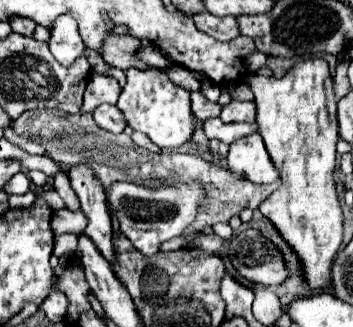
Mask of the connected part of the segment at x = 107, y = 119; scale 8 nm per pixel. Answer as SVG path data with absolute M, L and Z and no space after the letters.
M102 104L100 108L96 108L94 112L94 122L104 128L104 130L110 130L112 134L120 134L124 128L126 128L126 120L124 116L120 116L120 110L116 106L110 106L110 104Z

